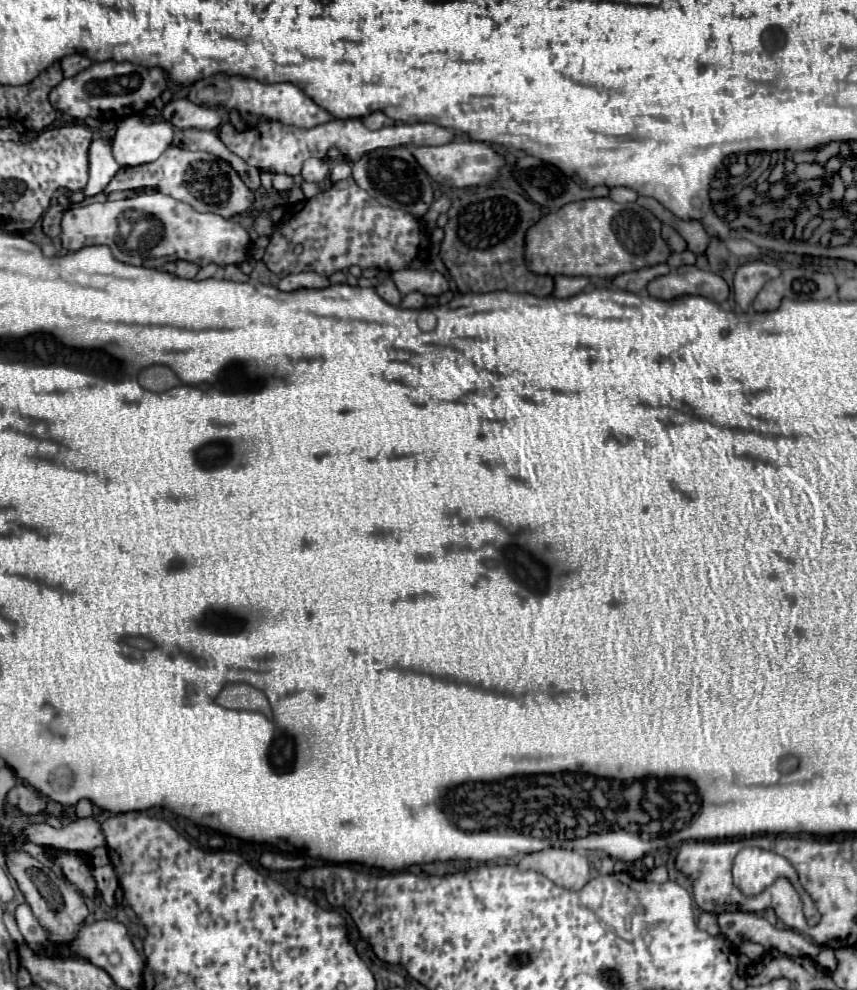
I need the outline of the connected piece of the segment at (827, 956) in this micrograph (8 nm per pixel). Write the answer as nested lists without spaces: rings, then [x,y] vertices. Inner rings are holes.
[[[823,949],[819,955],[817,955],[817,959],[815,959],[823,969],[827,969],[829,973],[833,973],[835,971],[835,967],[837,967],[837,959],[835,959],[835,953],[833,953],[833,949]]]

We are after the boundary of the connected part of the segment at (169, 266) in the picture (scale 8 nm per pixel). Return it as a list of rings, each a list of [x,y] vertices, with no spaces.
[[[173,261],[173,263],[165,263],[161,269],[163,269],[163,271],[167,271],[167,273],[171,273],[171,275],[175,275],[175,277],[181,277],[181,279],[193,279],[193,277],[195,277],[195,273],[199,271],[199,267],[197,267],[197,265],[187,263],[187,261]]]

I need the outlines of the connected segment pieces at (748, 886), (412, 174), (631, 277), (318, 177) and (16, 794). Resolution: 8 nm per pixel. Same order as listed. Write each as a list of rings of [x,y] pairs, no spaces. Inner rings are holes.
[[[759,847],[741,849],[733,861],[733,881],[737,889],[743,895],[759,895],[763,891],[763,875],[777,875],[777,877],[789,879],[803,901],[803,913],[807,923],[817,925],[815,905],[813,901],[809,901],[807,891],[797,881],[797,873],[791,867],[791,863],[781,855],[759,849]]]
[[[407,147],[377,149],[363,155],[357,163],[353,163],[353,179],[357,181],[361,189],[365,189],[381,205],[403,209],[415,217],[423,217],[433,203],[431,181]]]
[[[655,265],[655,267],[647,267],[647,269],[639,269],[639,271],[633,271],[633,273],[623,273],[619,277],[613,279],[613,283],[625,291],[631,291],[631,293],[639,293],[647,287],[647,283],[655,277],[661,277],[665,273],[669,273],[669,265]]]
[[[307,159],[301,175],[307,183],[321,183],[329,175],[329,165],[323,159]]]
[[[17,785],[7,793],[5,799],[9,805],[13,805],[17,811],[25,815],[37,815],[37,813],[47,813],[47,801],[31,787],[31,785]]]

